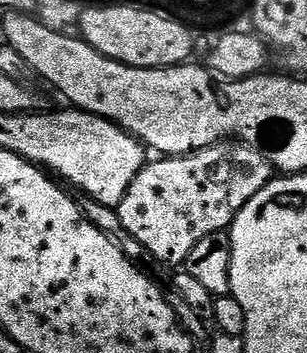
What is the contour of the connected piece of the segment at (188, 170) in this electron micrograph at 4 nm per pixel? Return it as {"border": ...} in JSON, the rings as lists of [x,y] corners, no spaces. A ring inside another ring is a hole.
{"border":[[[219,143],[204,147],[195,153],[185,153],[183,157],[163,156],[161,159],[154,160],[151,160],[144,168],[142,168],[140,175],[136,175],[136,179],[132,179],[132,187],[128,187],[124,199],[116,208],[120,215],[120,223],[124,223],[124,228],[132,234],[132,239],[136,239],[136,243],[140,243],[144,246],[147,254],[149,254],[151,258],[154,256],[156,260],[163,261],[166,265],[178,265],[174,267],[185,266],[188,255],[192,251],[192,247],[196,247],[196,243],[200,243],[200,239],[204,239],[204,235],[212,235],[213,233],[229,230],[230,226],[234,224],[238,212],[243,209],[270,180],[272,180],[272,166],[270,160],[268,160],[257,147],[243,145],[241,143]]]}

